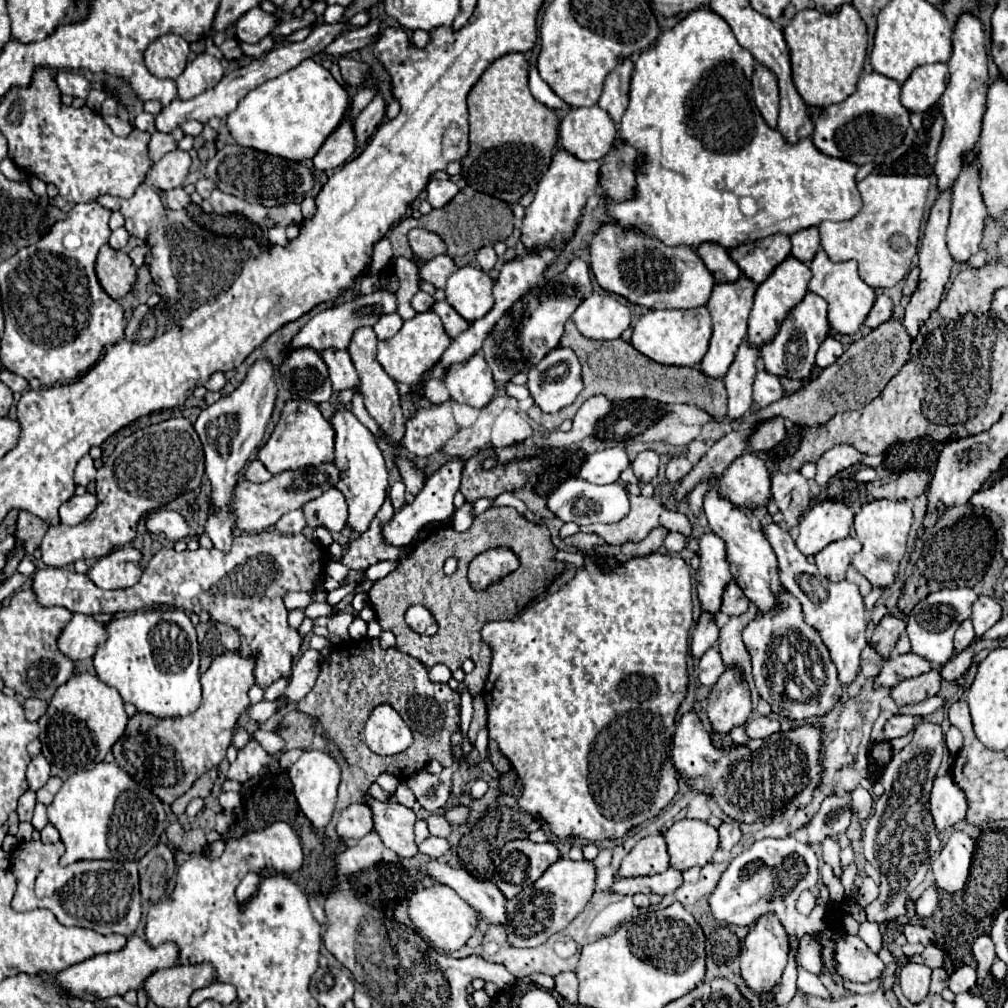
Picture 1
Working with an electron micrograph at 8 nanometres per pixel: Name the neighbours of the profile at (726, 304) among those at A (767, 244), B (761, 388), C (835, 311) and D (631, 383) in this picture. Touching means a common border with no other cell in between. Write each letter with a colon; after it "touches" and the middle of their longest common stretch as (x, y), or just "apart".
A: touches (750, 279)
B: apart
C: apart
D: touches (708, 376)

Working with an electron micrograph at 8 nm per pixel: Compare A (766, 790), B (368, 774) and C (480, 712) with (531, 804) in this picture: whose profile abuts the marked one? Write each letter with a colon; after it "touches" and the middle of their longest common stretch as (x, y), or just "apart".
A: touches (671, 750)
B: apart
C: touches (486, 708)

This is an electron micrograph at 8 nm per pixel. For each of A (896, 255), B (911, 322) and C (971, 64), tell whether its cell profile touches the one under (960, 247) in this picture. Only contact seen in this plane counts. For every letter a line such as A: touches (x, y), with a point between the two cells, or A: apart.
A: apart
B: touches (947, 229)
C: touches (958, 174)

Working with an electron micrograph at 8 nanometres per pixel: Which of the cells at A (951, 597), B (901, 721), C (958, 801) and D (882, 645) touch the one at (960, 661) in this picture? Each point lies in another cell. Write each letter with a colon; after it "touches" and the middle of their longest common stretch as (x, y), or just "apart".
A: touches (947, 661)
B: apart
C: apart
D: apart

